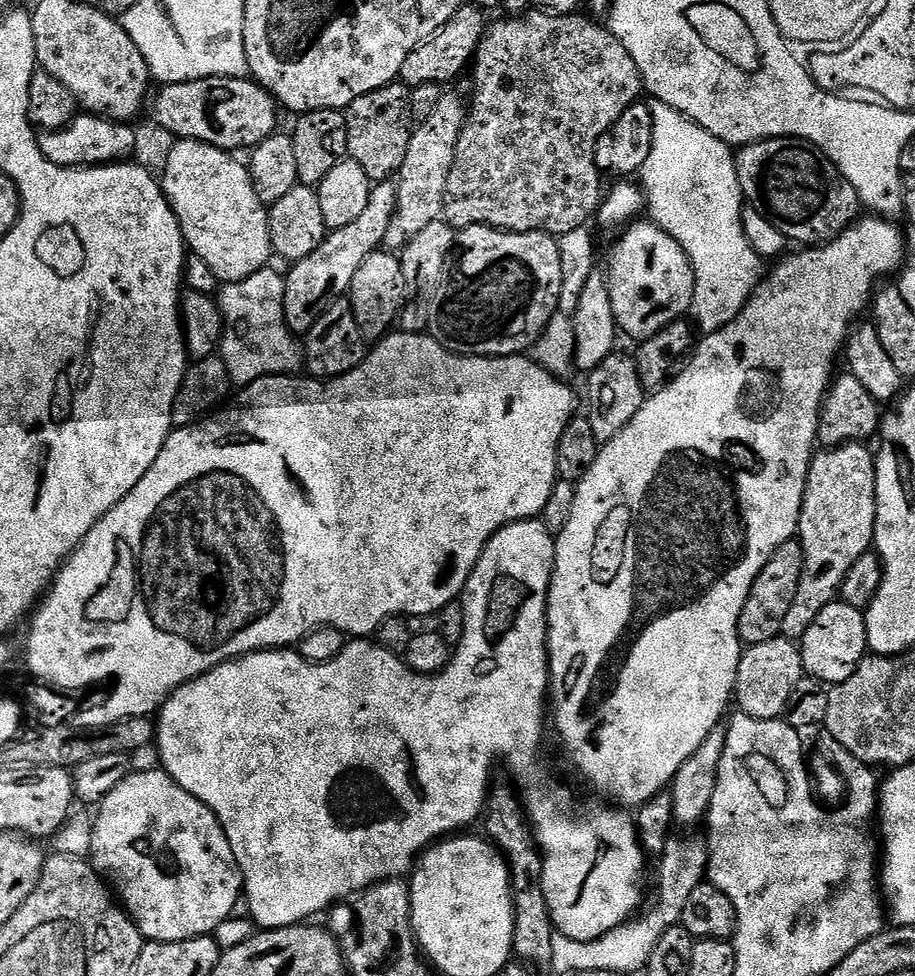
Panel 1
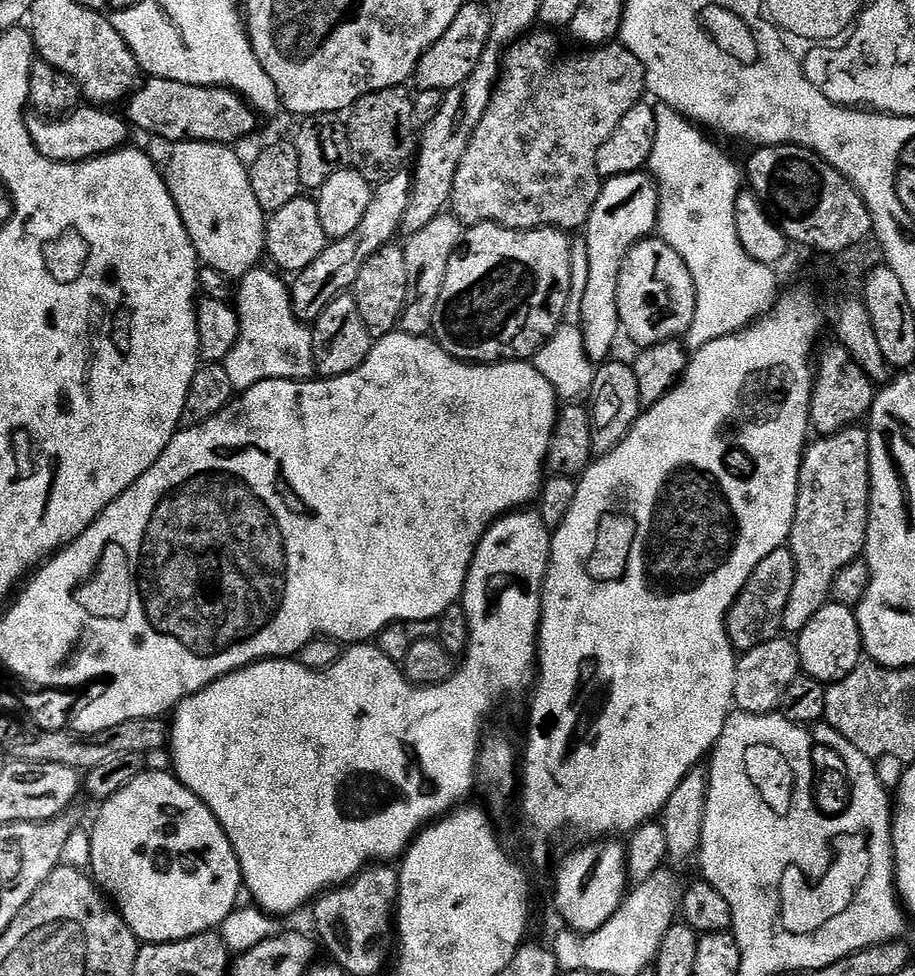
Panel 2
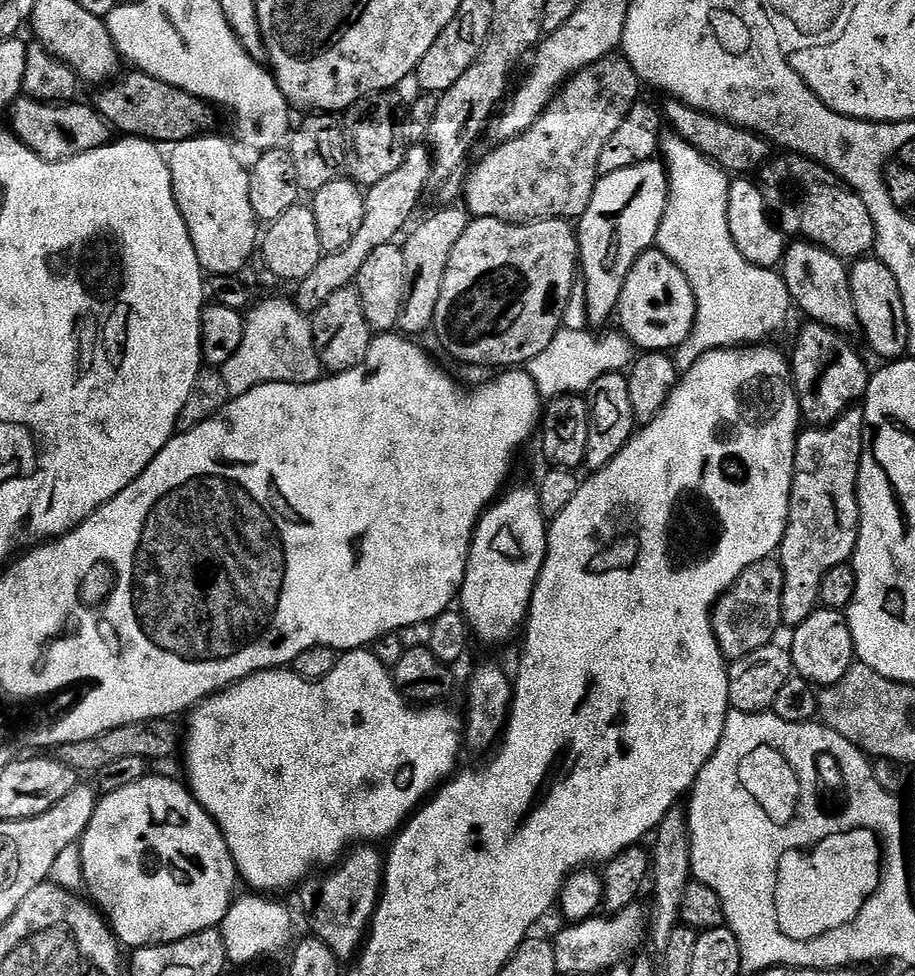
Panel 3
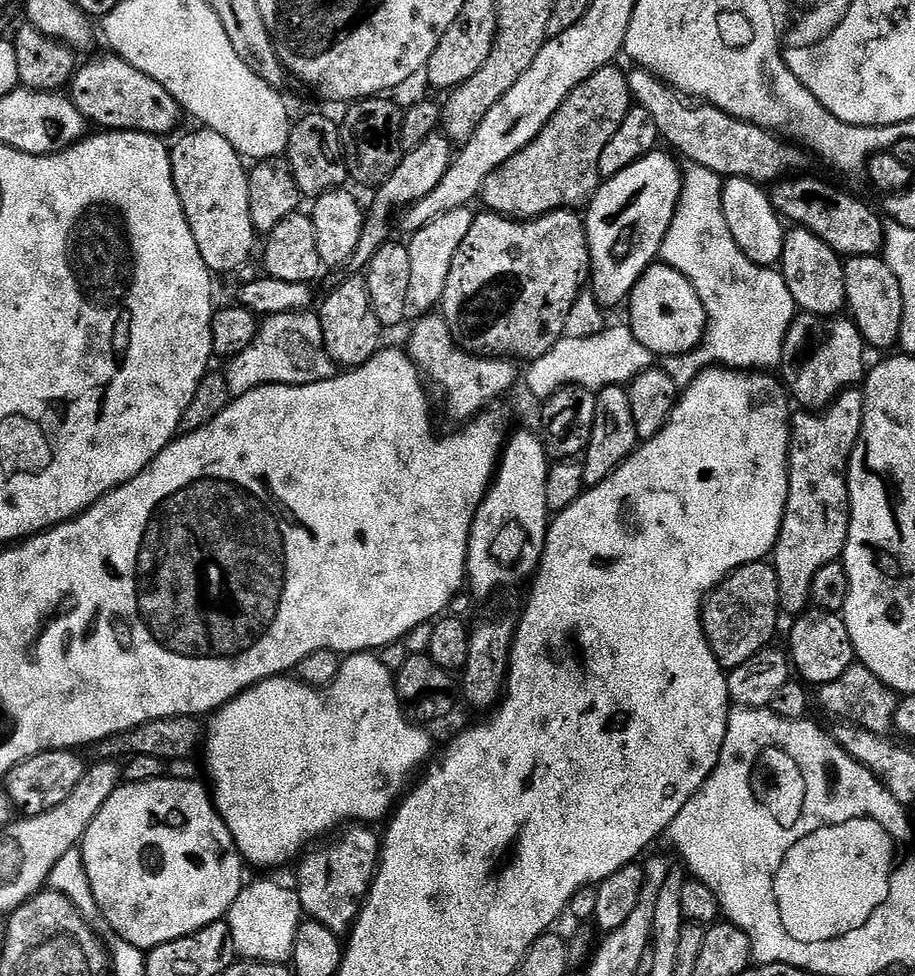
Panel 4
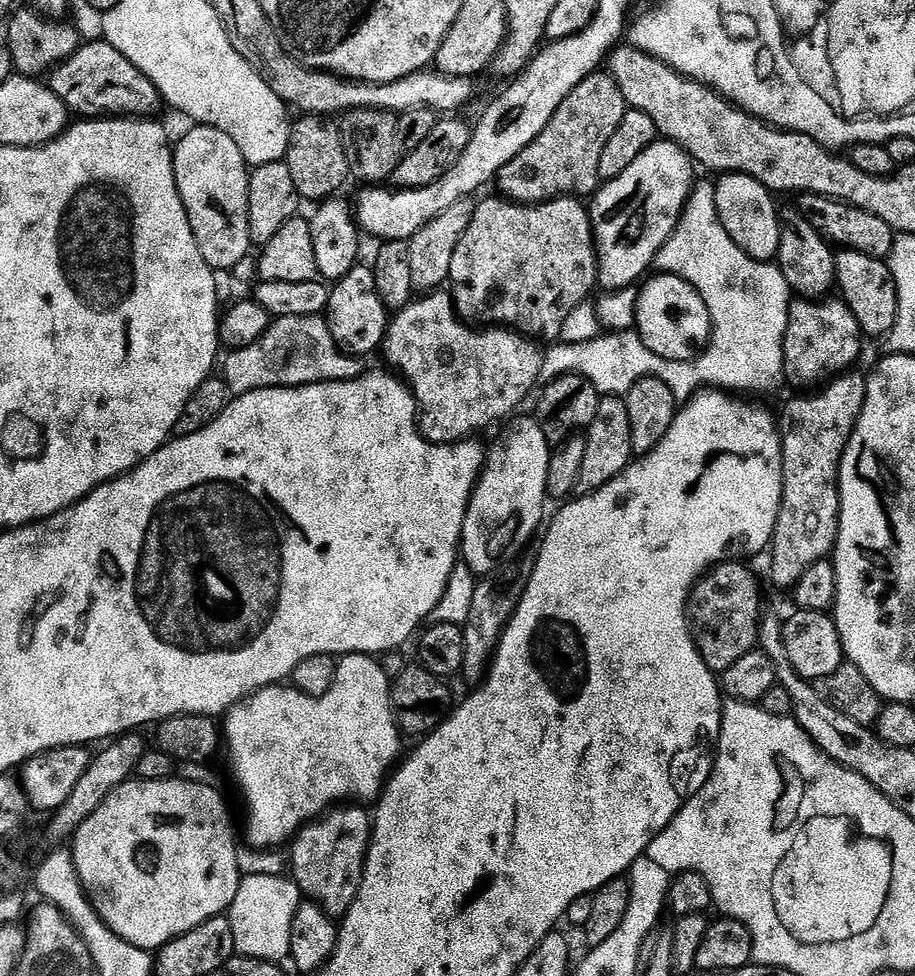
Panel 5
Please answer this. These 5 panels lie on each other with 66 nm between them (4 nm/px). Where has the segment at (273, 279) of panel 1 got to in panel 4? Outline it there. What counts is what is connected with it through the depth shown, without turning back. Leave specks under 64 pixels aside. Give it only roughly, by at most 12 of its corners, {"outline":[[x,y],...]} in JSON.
{"outline":[[315,311],[274,314],[227,361],[233,397],[337,375]]}

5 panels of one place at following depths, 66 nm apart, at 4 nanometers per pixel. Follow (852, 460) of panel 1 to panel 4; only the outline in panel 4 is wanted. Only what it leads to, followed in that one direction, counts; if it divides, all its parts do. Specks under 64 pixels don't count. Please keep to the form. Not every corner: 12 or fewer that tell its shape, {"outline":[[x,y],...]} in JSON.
{"outline":[[864,393],[792,416],[774,549],[785,613],[844,555]]}

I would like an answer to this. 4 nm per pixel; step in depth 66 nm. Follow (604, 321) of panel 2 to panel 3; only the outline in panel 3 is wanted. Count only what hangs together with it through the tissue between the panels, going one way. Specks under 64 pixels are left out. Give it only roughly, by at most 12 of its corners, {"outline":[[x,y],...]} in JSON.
{"outline":[[659,159],[597,179],[578,217],[589,325],[619,309],[668,206]]}

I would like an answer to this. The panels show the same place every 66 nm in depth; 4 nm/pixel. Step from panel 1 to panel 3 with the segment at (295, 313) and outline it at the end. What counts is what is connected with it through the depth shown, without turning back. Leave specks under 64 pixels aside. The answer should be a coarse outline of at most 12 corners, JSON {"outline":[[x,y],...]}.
{"outline":[[413,143],[367,189],[364,225],[295,285],[315,314],[349,287],[378,246],[393,243],[432,183],[431,147]]}

